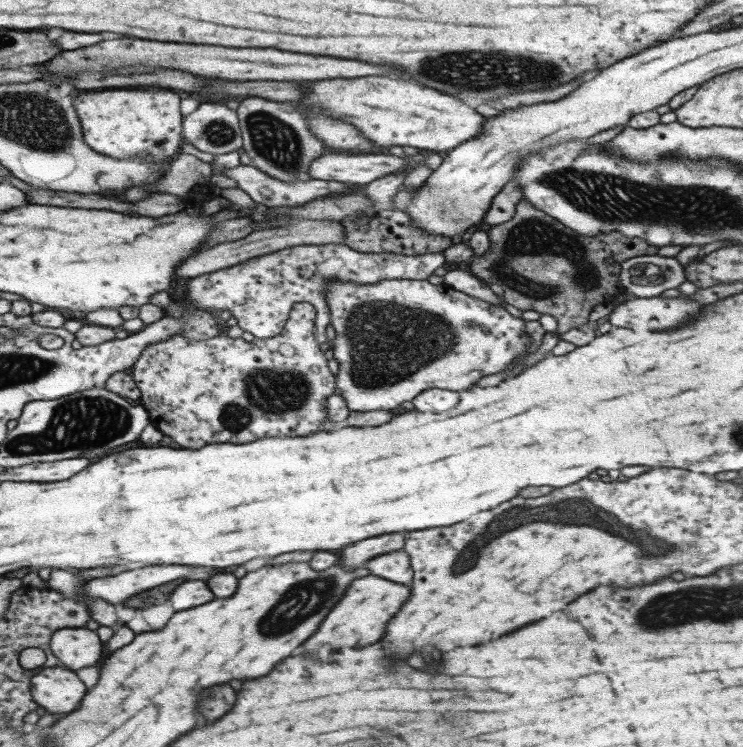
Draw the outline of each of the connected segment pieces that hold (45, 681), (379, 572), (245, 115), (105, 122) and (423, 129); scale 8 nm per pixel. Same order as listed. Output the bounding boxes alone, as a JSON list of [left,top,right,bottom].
[[31,666,87,714],[365,549,413,586],[237,98,325,182],[74,90,183,160],[301,76,485,154]]

